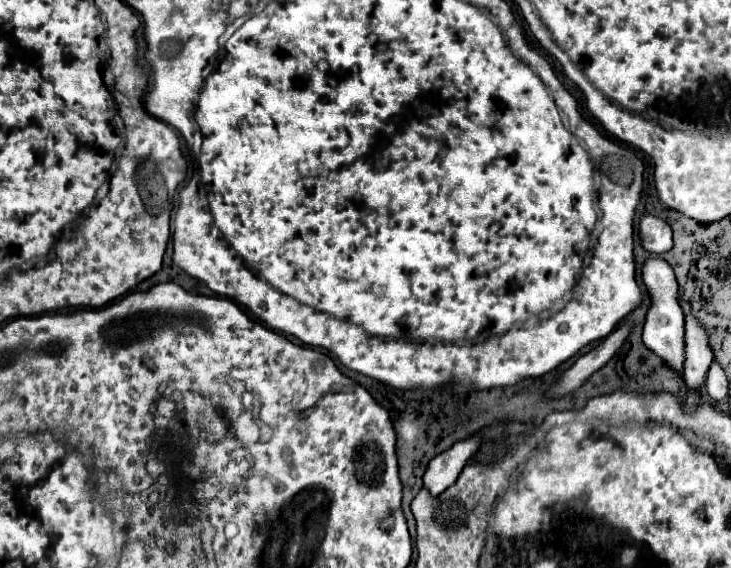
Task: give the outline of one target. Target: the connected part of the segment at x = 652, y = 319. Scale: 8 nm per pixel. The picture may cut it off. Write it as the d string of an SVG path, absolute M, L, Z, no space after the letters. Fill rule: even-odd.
M650 258L644 264L642 270L642 280L648 288L648 294L652 298L652 306L646 314L646 324L644 324L644 344L658 354L666 364L670 364L676 372L682 372L682 362L684 362L684 314L678 304L678 282L674 276L674 270L668 262L662 258Z

